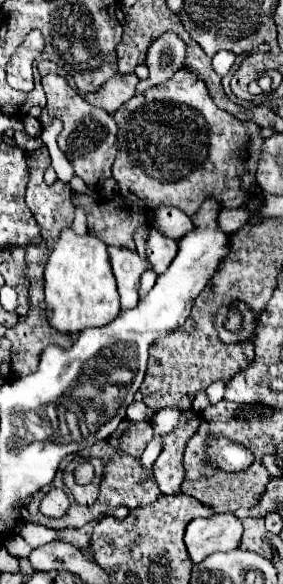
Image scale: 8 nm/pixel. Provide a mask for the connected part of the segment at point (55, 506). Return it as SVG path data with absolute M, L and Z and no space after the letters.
M52 489L50 493L46 493L46 497L40 503L40 511L46 517L62 517L62 513L66 513L66 507L70 505L66 493L62 489Z

